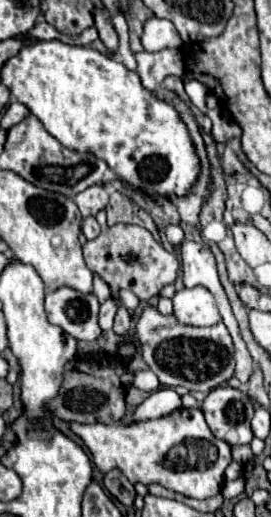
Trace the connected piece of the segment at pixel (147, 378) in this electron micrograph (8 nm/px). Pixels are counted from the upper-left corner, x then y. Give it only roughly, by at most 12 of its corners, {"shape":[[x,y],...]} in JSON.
{"shape":[[149,369],[133,373],[131,387],[153,393],[159,381]]}

